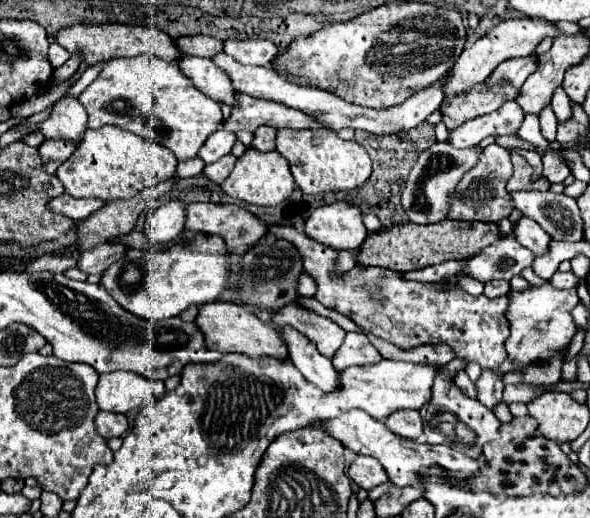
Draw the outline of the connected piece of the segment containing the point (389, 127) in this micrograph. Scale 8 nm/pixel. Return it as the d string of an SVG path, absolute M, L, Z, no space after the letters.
M219 52L217 56L211 58L231 80L233 88L237 92L249 94L253 98L263 98L263 100L271 100L271 102L279 102L285 104L289 108L301 110L307 116L323 122L327 128L333 130L341 130L341 128L361 128L373 134L393 134L393 132L403 132L403 130L411 130L417 124L421 124L423 120L427 120L427 116L431 116L439 106L441 106L441 90L439 86L433 86L421 94L415 94L411 98L407 98L403 104L399 106L391 106L385 110L377 110L377 108L361 108L357 104L345 102L335 94L327 94L323 90L311 90L311 88L299 88L297 84L291 84L287 80L283 80L281 76L277 76L275 72L271 72L271 68L257 68L257 66L243 66L235 60L231 60L231 56L227 56L225 52Z

